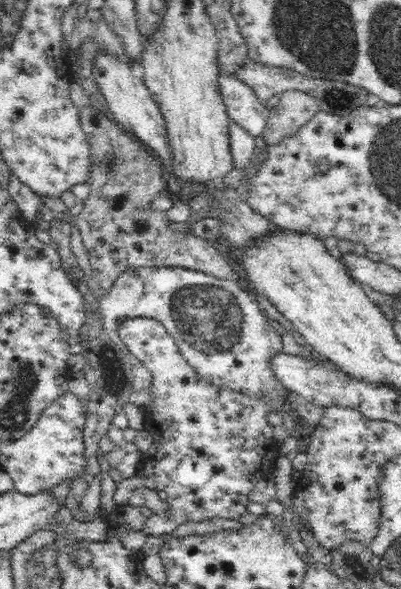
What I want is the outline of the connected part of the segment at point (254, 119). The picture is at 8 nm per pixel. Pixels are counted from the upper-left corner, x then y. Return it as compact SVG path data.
M228 73L221 76L221 90L230 121L244 127L253 137L262 134L270 110L259 102L255 92Z

